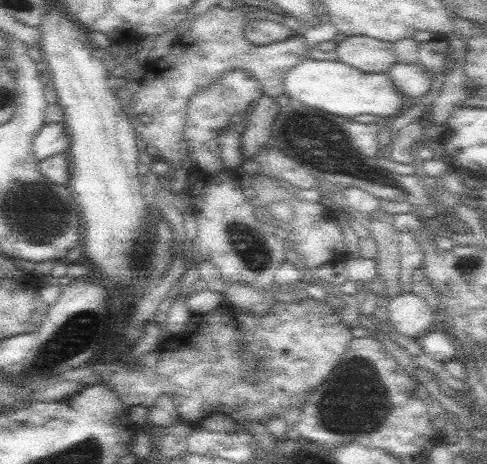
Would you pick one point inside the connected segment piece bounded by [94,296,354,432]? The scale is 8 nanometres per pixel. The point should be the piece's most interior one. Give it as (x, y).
(227, 366)

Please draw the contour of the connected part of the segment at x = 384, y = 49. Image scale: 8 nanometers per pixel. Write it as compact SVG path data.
M359 35L344 37L337 43L338 61L354 66L364 73L387 73L394 64L398 64L394 43L378 40L370 36Z

